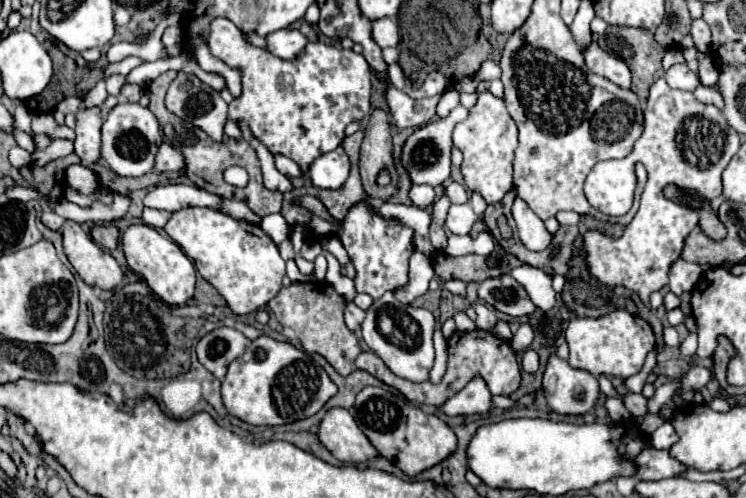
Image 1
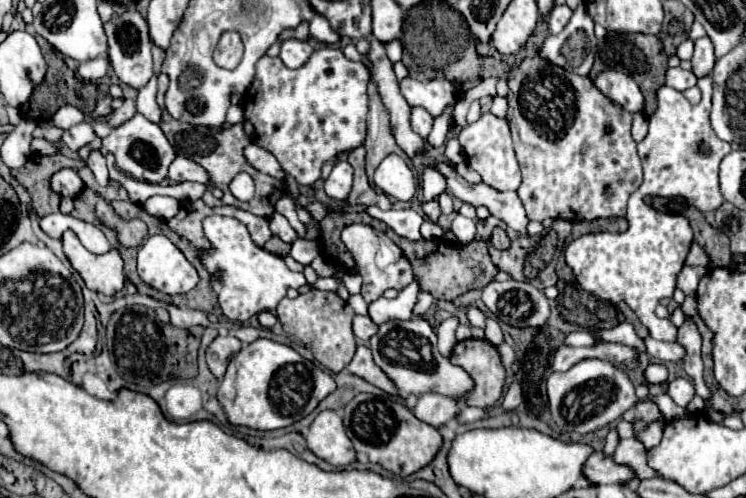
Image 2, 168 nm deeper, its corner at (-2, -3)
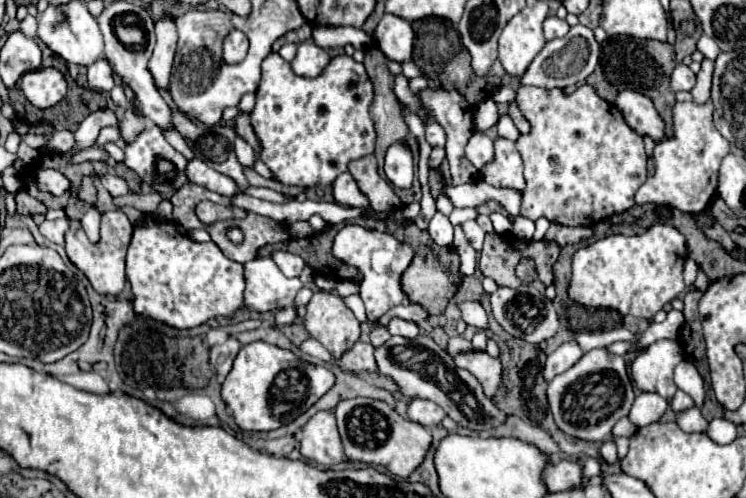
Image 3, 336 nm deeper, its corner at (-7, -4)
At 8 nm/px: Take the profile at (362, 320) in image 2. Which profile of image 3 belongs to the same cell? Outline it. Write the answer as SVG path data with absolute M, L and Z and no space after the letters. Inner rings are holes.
M379 326L379 328L371 330L369 338L371 338L371 344L373 344L375 348L379 348L379 346L383 346L383 344L385 344L385 342L391 338L391 334L389 334L389 330L387 330L387 328Z

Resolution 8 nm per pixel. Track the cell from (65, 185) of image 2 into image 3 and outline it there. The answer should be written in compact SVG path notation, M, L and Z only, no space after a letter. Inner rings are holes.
M39 168L39 170L35 170L33 178L35 178L35 184L41 192L51 192L53 196L61 196L63 192L69 190L67 178L63 174L59 174L57 170Z

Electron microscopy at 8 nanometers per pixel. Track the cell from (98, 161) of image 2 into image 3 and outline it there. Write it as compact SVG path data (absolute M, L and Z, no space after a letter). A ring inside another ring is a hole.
M105 174L105 176L101 176L101 182L103 182L103 186L109 190L111 196L125 196L125 194L129 192L127 182L125 182L123 178L115 176L115 174Z

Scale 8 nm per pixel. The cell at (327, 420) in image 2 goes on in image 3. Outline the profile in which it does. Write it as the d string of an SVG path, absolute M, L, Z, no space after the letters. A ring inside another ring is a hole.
M317 412L309 418L309 422L303 426L299 452L301 456L315 460L319 464L345 462L333 412Z

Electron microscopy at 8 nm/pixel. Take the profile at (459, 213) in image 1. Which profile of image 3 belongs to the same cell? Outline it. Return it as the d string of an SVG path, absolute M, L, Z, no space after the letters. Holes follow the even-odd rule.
M469 220L469 222L465 222L465 224L463 224L463 230L465 230L465 234L467 234L467 238L469 238L471 246L479 252L479 250L481 250L481 246L483 246L483 238L485 238L485 234L483 234L481 226L479 226L475 220Z

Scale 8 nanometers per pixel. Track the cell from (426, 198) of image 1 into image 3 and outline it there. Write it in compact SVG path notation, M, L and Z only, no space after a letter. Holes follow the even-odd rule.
M439 212L431 218L427 232L431 234L433 242L439 246L451 246L451 242L453 242L453 226L447 220L447 216L443 216Z

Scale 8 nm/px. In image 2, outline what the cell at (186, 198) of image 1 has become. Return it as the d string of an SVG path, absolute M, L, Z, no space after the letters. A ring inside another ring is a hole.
M154 195L144 203L144 209L158 217L158 219L172 219L178 209L180 209L180 201L174 197L162 197L162 195Z

